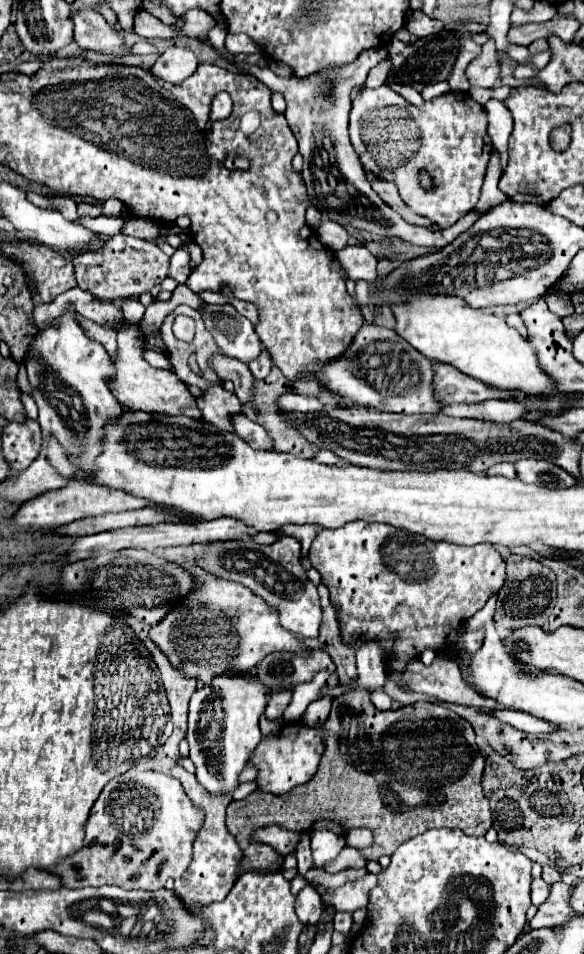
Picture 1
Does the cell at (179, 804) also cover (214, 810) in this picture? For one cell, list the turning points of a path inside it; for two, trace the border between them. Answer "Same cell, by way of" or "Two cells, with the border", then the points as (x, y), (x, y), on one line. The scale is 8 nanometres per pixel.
Two cells, with the border (171, 776), (181, 782), (189, 800), (200, 811), (204, 812), (200, 830), (197, 832), (192, 845), (191, 862)

